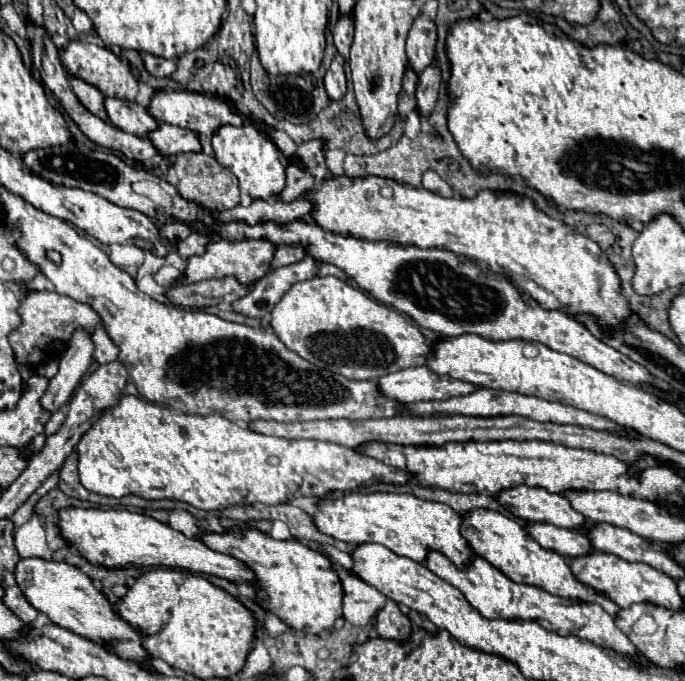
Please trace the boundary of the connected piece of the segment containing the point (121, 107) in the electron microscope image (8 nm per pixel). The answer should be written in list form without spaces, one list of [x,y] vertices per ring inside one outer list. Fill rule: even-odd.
[[[105,97],[105,111],[115,127],[139,137],[147,137],[147,133],[157,127],[157,121],[147,115],[147,109],[129,99]]]

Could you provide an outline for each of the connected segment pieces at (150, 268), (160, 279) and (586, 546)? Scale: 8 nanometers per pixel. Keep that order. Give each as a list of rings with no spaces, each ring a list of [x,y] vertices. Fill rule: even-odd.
[[[147,251],[147,253],[145,253],[145,263],[143,263],[143,265],[139,267],[139,271],[137,271],[137,281],[139,281],[141,277],[145,277],[145,275],[153,275],[163,263],[165,263],[165,259],[155,257],[151,251]]]
[[[163,265],[163,267],[153,275],[153,279],[157,281],[157,285],[161,285],[161,287],[171,287],[179,277],[181,277],[181,271],[177,271],[177,269],[171,267],[171,265]]]
[[[529,523],[525,531],[543,547],[549,551],[555,551],[563,557],[579,557],[591,551],[589,539],[577,531],[577,529],[565,529],[565,527],[555,527],[551,523]]]

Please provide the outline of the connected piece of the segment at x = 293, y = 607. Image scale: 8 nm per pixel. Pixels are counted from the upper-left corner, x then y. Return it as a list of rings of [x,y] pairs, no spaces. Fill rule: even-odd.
[[[247,529],[243,537],[235,537],[231,531],[227,533],[205,533],[201,537],[201,541],[211,547],[213,551],[231,555],[239,561],[243,561],[247,567],[253,569],[255,573],[255,581],[261,589],[265,589],[269,593],[269,611],[275,613],[287,627],[301,631],[301,633],[315,633],[321,635],[323,631],[333,631],[333,625],[339,617],[343,617],[343,585],[337,573],[337,567],[331,563],[329,557],[309,549],[307,545],[303,545],[297,539],[289,539],[289,541],[275,541],[269,535],[261,533],[259,529]]]

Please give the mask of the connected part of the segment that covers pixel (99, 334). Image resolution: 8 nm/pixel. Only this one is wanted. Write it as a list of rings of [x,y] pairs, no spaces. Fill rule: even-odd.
[[[103,327],[95,329],[95,333],[91,335],[93,343],[95,343],[95,353],[93,353],[93,359],[99,361],[99,363],[111,363],[117,359],[117,353],[119,349],[115,347],[115,343],[111,343],[107,331]]]

